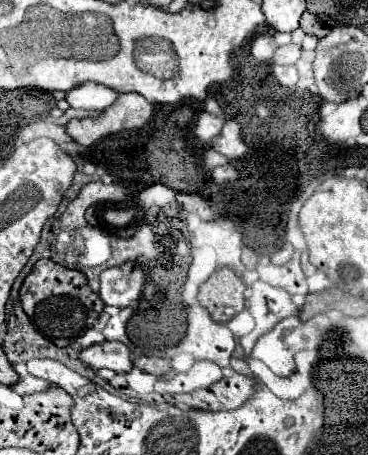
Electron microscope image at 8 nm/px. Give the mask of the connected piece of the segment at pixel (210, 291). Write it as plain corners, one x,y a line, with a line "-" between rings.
220,269
216,271
198,291
198,301
200,305
210,313
212,321
220,321
220,323
228,323
234,315
238,315
244,309
244,289
246,285
242,283
242,279
232,271
232,269

